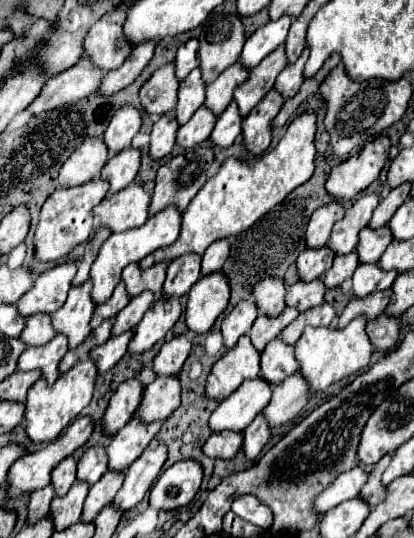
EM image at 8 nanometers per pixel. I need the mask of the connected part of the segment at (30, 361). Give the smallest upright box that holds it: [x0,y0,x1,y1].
[18,335,68,385]

